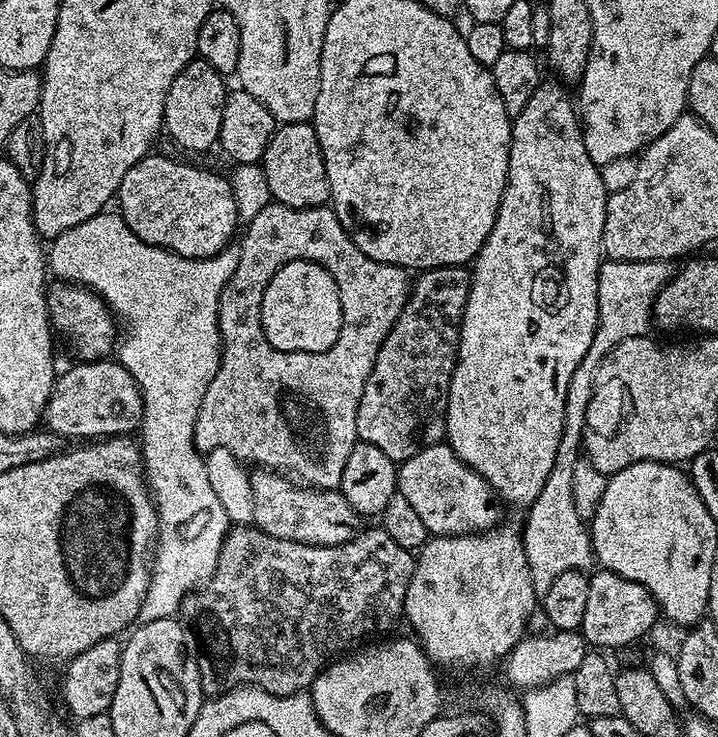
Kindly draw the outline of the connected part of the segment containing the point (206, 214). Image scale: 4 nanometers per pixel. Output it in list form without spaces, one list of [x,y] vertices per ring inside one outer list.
[[[149,154],[141,158],[137,164],[130,166],[130,170],[126,170],[126,178],[122,178],[118,211],[126,226],[130,226],[130,230],[142,242],[156,244],[159,248],[167,248],[169,252],[177,252],[186,258],[213,256],[233,243],[237,235],[236,224],[241,223],[241,218],[234,206],[231,179],[227,175],[219,176],[208,168],[199,168],[196,164],[183,164],[180,160],[156,155]]]

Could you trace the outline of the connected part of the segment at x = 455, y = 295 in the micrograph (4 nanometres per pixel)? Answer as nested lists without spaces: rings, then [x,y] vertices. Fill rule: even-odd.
[[[464,266],[429,268],[417,276],[420,277],[417,280],[415,277],[411,285],[406,306],[402,314],[398,314],[398,322],[390,326],[390,334],[386,334],[386,342],[382,342],[378,358],[374,358],[374,366],[370,370],[370,378],[366,378],[362,402],[358,402],[356,415],[357,437],[363,443],[378,446],[378,450],[382,450],[386,458],[397,462],[445,439],[444,423],[448,409],[450,378],[454,374],[456,347],[460,341],[460,323],[472,281],[469,269]]]

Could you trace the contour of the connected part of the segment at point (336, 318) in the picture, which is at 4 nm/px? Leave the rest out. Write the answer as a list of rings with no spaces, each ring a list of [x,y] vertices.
[[[309,260],[286,262],[270,278],[260,307],[266,342],[279,352],[325,352],[338,342],[342,330],[342,302],[334,278]]]

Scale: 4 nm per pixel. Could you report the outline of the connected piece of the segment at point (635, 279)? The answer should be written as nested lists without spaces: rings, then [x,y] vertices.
[[[605,259],[600,265],[598,270],[598,326],[594,334],[594,342],[590,342],[590,350],[586,350],[586,358],[582,358],[582,362],[578,362],[578,370],[574,370],[574,374],[570,378],[570,390],[566,390],[566,410],[564,411],[564,425],[562,426],[562,442],[558,442],[558,454],[554,454],[554,466],[550,470],[550,475],[546,477],[546,482],[542,486],[538,498],[534,498],[534,502],[529,504],[526,509],[528,517],[524,520],[524,532],[522,528],[522,539],[524,541],[524,549],[526,550],[526,562],[530,562],[530,582],[534,586],[537,597],[543,598],[546,590],[550,590],[550,585],[553,584],[554,578],[558,578],[558,574],[566,574],[566,570],[578,570],[579,572],[591,569],[594,564],[594,557],[592,554],[592,537],[590,535],[589,525],[578,514],[578,510],[574,506],[574,466],[582,458],[582,445],[584,443],[584,423],[586,422],[586,410],[590,406],[590,394],[592,393],[592,383],[594,382],[594,374],[598,370],[600,360],[606,358],[606,354],[610,350],[614,350],[614,346],[618,346],[618,342],[622,342],[626,338],[634,338],[635,336],[649,335],[650,325],[653,323],[652,319],[652,303],[656,301],[656,296],[663,288],[668,285],[669,280],[674,275],[674,268],[669,261],[666,260],[647,260],[646,262],[630,262],[629,260],[609,260]]]

